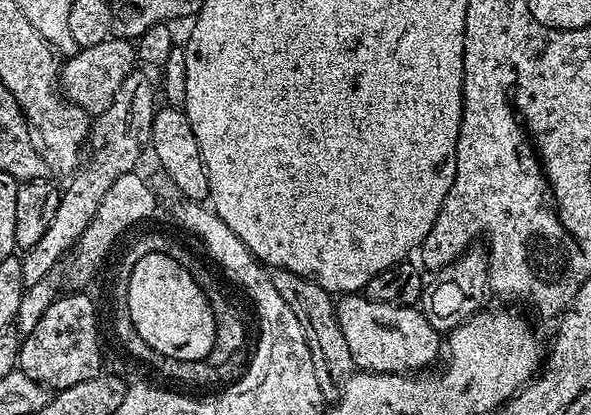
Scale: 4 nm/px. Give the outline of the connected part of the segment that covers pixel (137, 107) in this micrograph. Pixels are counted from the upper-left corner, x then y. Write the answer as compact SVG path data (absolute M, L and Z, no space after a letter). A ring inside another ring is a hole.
M135 69L130 72L128 77L121 82L120 88L117 89L112 103L104 113L95 116L91 122L90 136L86 142L86 152L77 168L78 173L71 179L68 189L61 192L58 201L56 213L53 214L53 221L44 237L40 241L31 244L21 256L21 269L23 272L24 283L28 289L34 288L56 265L60 257L74 244L78 243L83 233L87 231L88 225L93 223L96 213L99 211L100 203L107 196L108 190L124 175L131 174L144 151L150 142L150 133L152 121L157 111L156 102L154 103L154 91L156 95L156 85L146 75L145 70Z

